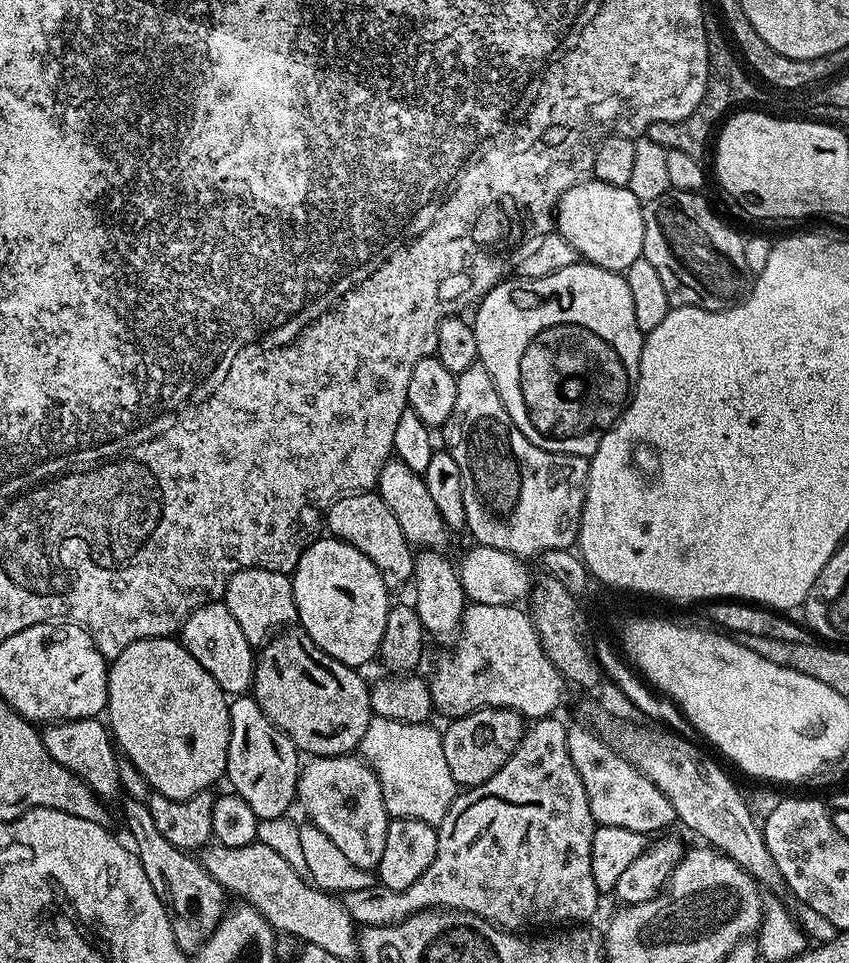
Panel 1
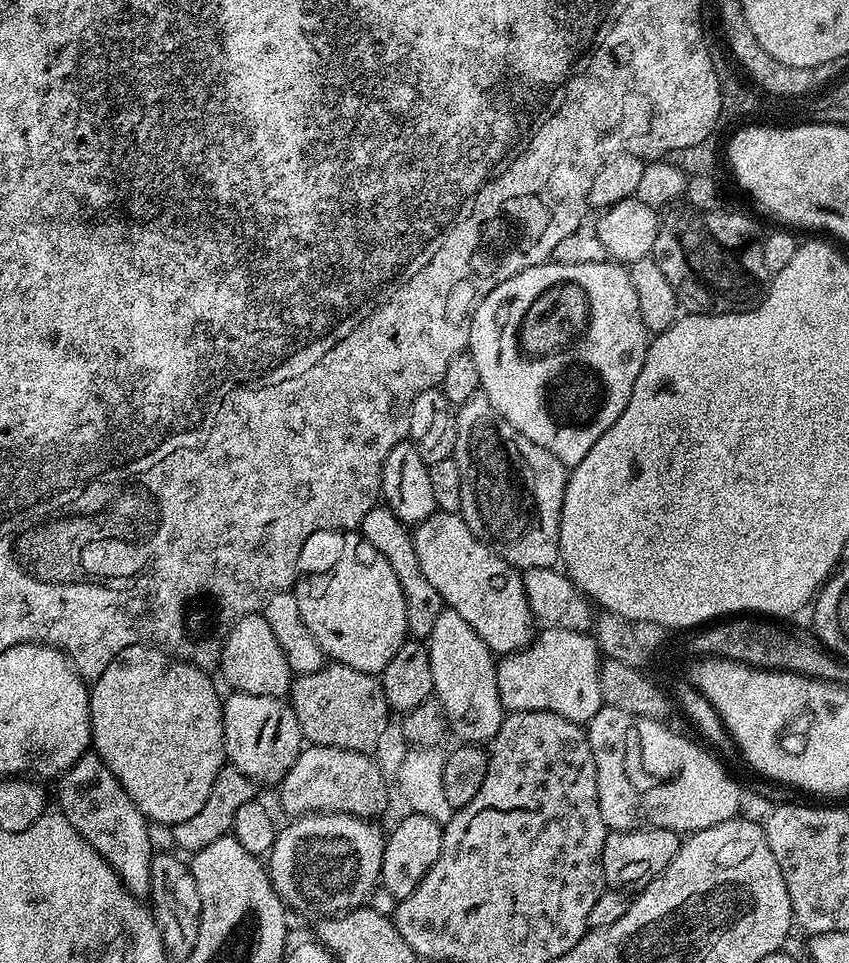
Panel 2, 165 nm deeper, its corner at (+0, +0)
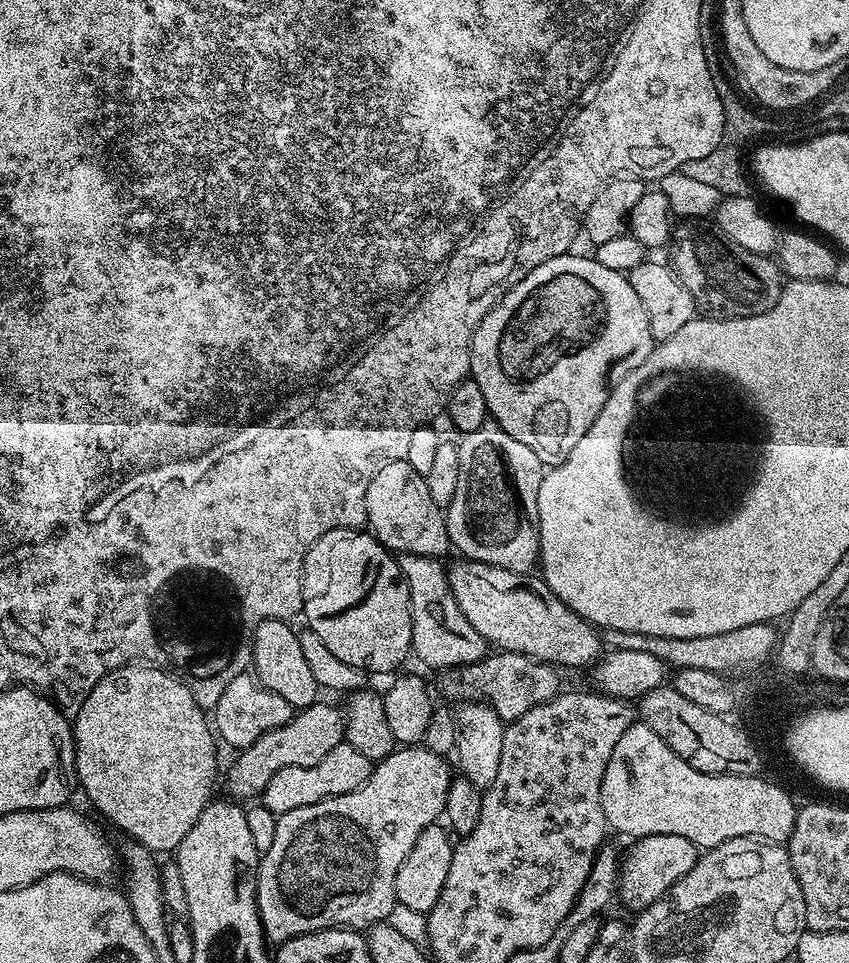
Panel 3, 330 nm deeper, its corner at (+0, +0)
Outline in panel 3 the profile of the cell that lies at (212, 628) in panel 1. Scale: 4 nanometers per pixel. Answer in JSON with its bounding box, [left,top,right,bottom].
[250,620,318,710]

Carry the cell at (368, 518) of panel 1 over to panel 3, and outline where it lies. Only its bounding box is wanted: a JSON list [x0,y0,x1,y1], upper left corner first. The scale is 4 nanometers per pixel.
[398,555,486,670]

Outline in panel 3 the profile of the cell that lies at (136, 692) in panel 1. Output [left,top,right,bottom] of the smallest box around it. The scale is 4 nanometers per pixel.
[72,662,218,854]

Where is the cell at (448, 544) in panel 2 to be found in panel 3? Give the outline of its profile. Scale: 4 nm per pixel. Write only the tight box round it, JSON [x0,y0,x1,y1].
[448,560,601,669]

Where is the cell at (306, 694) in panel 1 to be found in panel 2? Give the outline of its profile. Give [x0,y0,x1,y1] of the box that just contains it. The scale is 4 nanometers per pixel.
[290,662,390,754]

